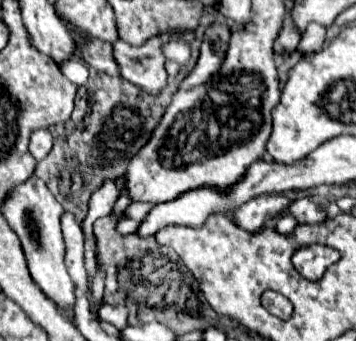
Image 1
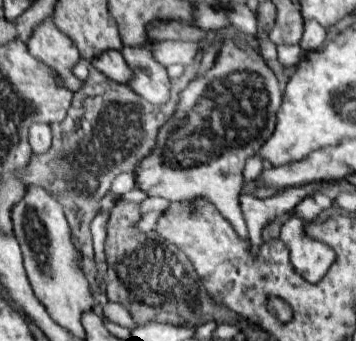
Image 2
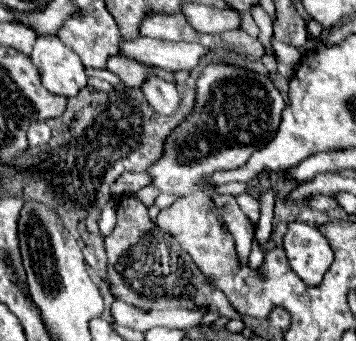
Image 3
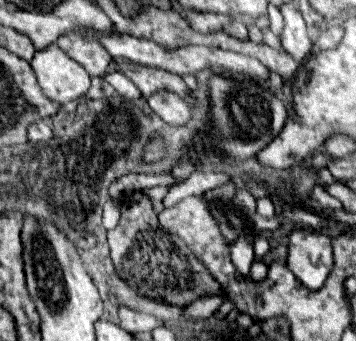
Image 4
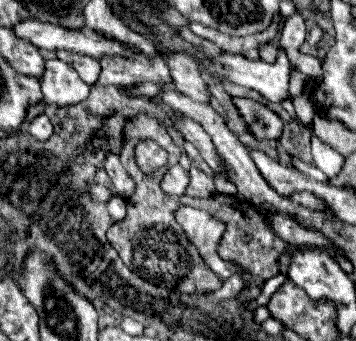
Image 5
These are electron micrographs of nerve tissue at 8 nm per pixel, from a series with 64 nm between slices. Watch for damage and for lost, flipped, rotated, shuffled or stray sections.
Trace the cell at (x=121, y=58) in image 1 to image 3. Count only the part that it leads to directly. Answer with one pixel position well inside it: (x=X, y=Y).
(x=162, y=95)

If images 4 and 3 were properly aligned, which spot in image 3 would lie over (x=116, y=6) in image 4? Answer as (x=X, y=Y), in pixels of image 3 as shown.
(x=116, y=6)

